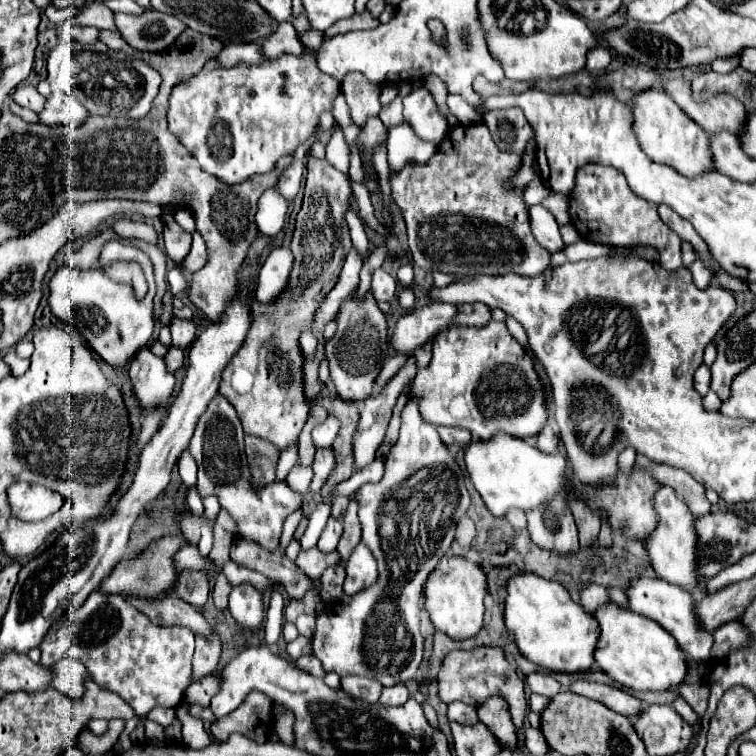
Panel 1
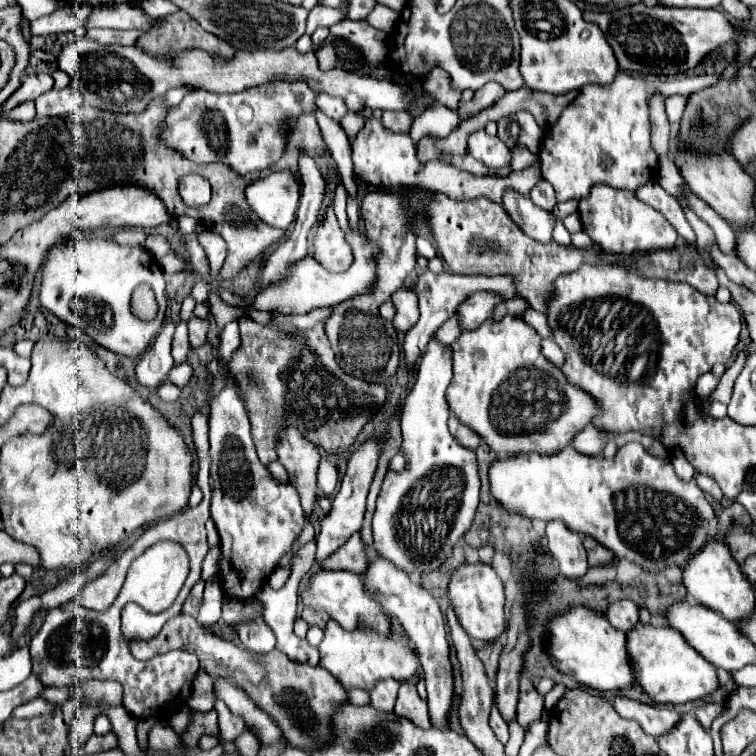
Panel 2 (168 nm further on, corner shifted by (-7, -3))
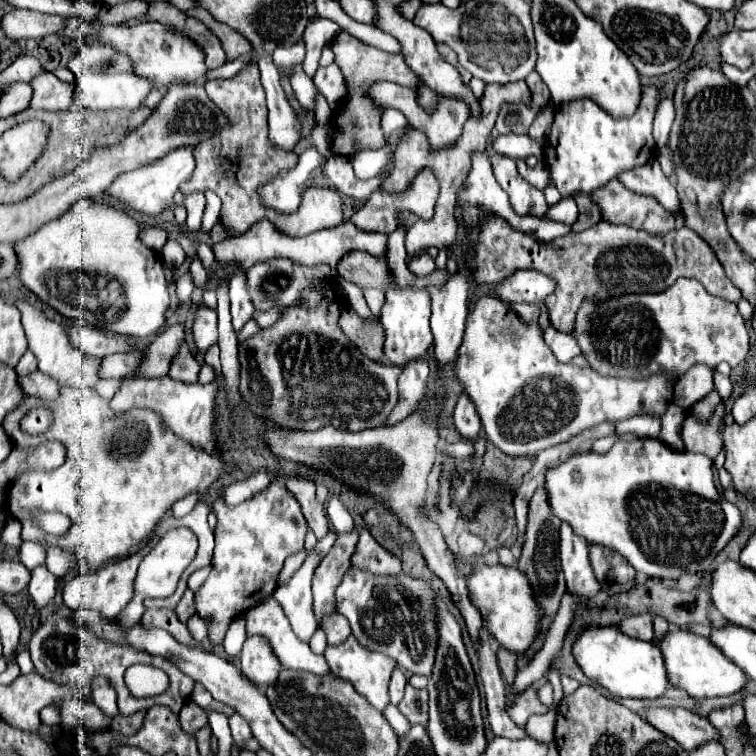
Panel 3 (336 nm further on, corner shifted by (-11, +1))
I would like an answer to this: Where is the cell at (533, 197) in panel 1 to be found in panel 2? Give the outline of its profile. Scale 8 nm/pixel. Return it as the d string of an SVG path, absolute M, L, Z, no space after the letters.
M546 180L538 182L538 184L530 190L530 198L534 200L536 206L540 206L540 208L544 208L544 210L552 210L552 208L556 206L554 188L552 188Z

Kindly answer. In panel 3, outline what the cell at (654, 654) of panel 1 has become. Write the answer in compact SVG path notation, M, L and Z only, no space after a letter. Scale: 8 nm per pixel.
M674 630L664 636L660 648L664 654L670 684L686 690L692 698L700 700L714 696L730 696L746 686L746 674L732 660L728 660L722 650L716 648L706 636L688 630Z

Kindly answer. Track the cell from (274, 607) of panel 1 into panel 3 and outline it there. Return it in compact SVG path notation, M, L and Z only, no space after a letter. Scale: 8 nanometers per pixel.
M329 532L326 538L322 538L320 542L316 543L314 551L318 552L318 554L320 554L321 556L325 556L325 554L332 548L332 546L334 546L336 538L336 533Z

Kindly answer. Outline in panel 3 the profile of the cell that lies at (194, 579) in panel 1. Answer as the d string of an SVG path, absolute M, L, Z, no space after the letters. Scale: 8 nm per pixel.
M186 590L186 592L184 592L184 596L182 596L182 600L178 602L178 606L174 608L174 612L176 612L176 616L178 616L180 622L186 622L190 616L196 614L194 592L192 592L192 590Z

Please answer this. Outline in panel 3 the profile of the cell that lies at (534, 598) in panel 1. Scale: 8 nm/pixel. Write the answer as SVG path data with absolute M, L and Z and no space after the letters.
M616 628L584 630L574 644L574 656L582 672L592 682L604 686L612 696L654 700L664 696L664 692L670 688L660 648L652 642L630 638Z

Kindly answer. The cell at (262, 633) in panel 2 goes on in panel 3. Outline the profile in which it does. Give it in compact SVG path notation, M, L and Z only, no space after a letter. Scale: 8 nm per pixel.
M246 640L242 648L242 674L258 688L266 688L278 680L280 662L264 640Z

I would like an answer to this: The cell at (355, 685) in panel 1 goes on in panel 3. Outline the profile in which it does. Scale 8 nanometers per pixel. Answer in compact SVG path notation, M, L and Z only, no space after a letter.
M396 668L392 672L392 680L390 680L390 702L396 706L400 704L402 696L404 696L404 686L406 686L406 676L402 674L400 668Z

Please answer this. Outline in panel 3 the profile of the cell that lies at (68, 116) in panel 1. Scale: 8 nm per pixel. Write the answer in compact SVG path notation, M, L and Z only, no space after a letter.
M42 72L30 82L32 86L32 108L42 108L42 110L68 110L74 100L72 100L72 88L74 84L66 84L58 80L52 72Z

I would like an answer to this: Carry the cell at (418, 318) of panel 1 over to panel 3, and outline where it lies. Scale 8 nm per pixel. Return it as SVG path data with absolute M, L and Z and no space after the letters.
M518 270L512 278L498 284L496 296L502 302L534 302L538 304L546 296L554 294L556 280L538 270Z

